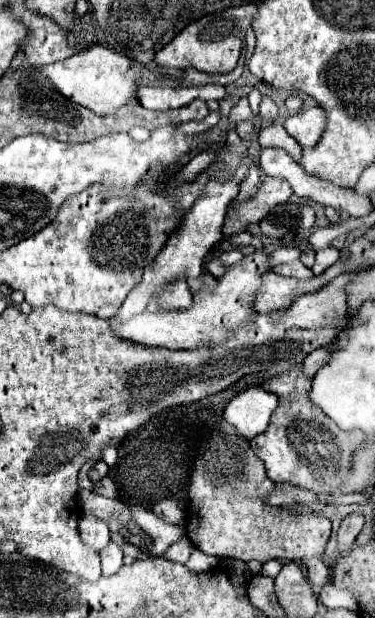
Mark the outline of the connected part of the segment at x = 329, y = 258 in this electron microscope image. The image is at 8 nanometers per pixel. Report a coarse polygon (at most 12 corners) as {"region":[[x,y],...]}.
{"region":[[335,247],[317,251],[313,275],[321,275],[339,261],[341,253]]}

